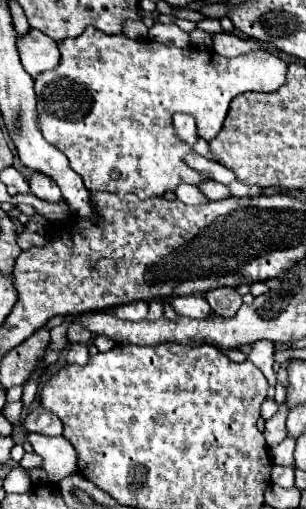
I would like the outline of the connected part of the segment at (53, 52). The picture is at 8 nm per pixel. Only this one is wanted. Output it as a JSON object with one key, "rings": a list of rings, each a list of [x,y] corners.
{"rings":[[[30,30],[16,44],[18,44],[18,52],[20,52],[20,60],[24,64],[24,70],[32,78],[36,78],[36,74],[40,74],[40,72],[54,70],[60,64],[58,42],[54,38],[42,34],[40,30]]]}

